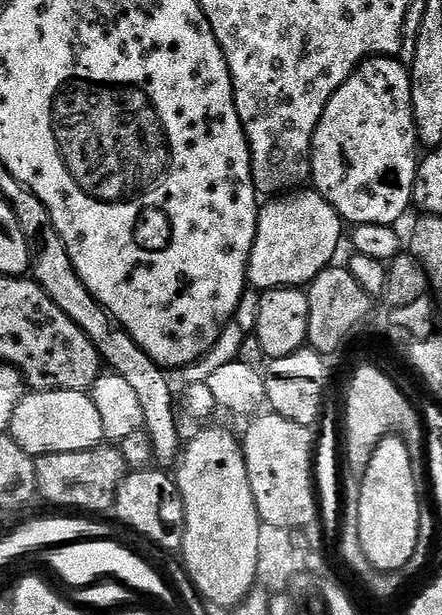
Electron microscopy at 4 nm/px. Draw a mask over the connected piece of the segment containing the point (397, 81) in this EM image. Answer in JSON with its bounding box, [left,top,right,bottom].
[310,56,417,226]

